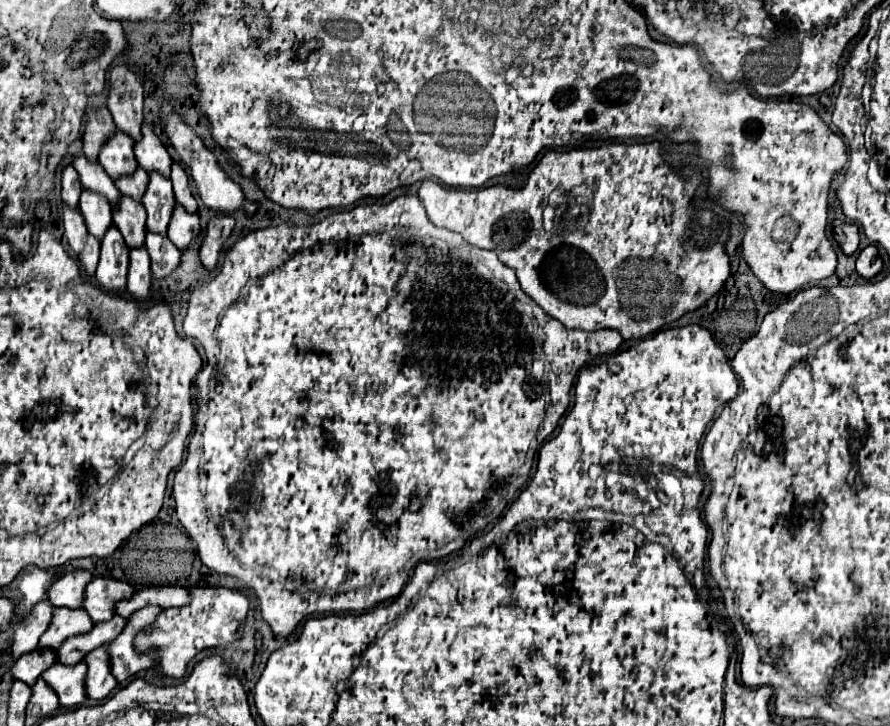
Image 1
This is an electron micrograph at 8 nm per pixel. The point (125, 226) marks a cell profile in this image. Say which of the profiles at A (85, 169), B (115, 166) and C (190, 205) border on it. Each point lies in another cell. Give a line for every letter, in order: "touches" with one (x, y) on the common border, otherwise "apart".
A: touches (118, 204)
B: apart
C: apart

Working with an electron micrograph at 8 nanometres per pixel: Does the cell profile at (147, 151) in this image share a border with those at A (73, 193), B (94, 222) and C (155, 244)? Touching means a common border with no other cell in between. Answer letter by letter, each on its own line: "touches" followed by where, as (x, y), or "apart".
A: apart
B: apart
C: apart

